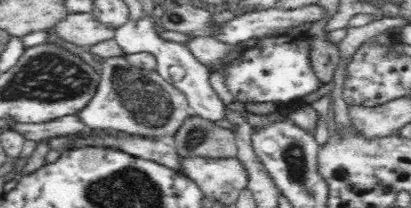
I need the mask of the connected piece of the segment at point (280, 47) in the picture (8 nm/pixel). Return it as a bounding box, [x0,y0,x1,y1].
[225,33,321,111]

